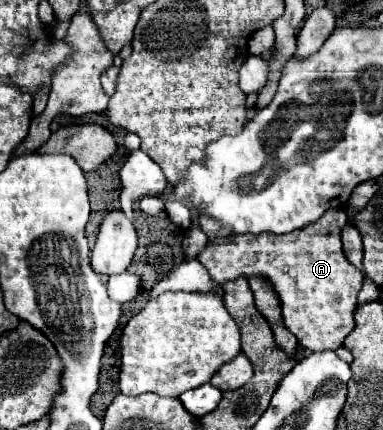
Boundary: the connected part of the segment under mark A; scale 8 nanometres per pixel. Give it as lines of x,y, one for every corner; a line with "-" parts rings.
329,210
321,216
321,220
293,230
289,234
241,234
233,238
213,238
197,260
207,268
209,276
217,284
225,284
229,280
237,280
239,276
265,276
271,282
280,298
282,318
285,326
297,336
303,348
313,352
317,350
337,350
343,346
343,340
355,327
354,313
357,308
357,294
361,290
363,274
349,264
341,248
341,228
347,224
345,210

